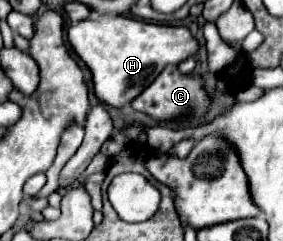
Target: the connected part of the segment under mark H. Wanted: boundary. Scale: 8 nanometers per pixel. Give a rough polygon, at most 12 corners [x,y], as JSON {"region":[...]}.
{"region":[[74,22],[68,42],[102,104],[130,104],[194,56],[184,26]]}

